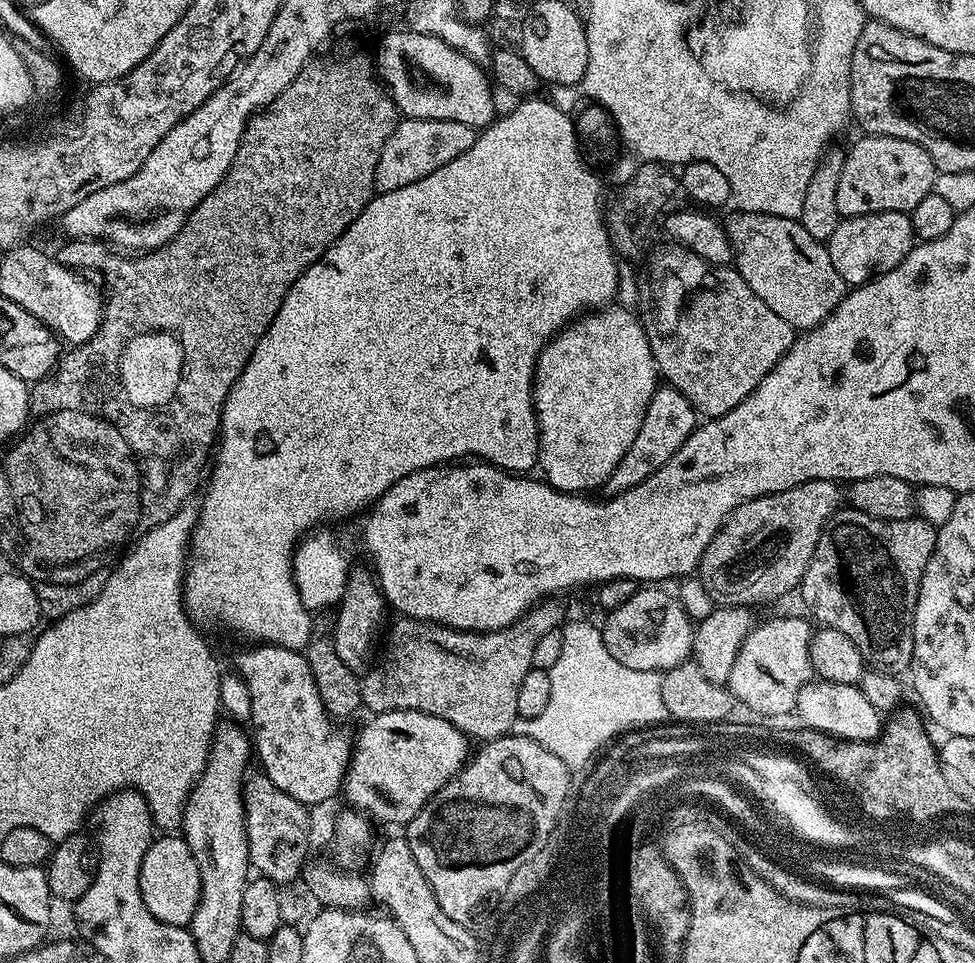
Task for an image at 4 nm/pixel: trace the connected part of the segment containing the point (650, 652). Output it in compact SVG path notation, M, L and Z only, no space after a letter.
M641 587L630 602L622 602L622 606L607 613L608 621L602 624L606 650L610 650L622 666L630 666L630 670L663 673L693 655L694 620L672 592L663 592L660 588L663 587Z

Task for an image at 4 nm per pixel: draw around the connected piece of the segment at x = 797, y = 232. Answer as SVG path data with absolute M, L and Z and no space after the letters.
M733 211L729 220L723 221L726 234L730 238L730 246L734 257L734 267L740 277L778 314L778 318L786 318L790 326L797 330L807 330L818 327L827 316L836 309L843 298L846 285L844 279L834 270L834 262L830 262L825 241L814 239L799 219L778 218L774 214L758 214L757 212Z

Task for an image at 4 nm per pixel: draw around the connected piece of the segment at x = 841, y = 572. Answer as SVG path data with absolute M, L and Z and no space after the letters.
M851 506L841 507L828 520L828 525L818 538L814 558L810 558L810 566L800 582L798 596L812 611L811 619L817 625L842 630L842 634L858 646L869 669L900 674L912 663L914 610L926 562L930 562L930 554L934 554L936 534L937 529L929 520L879 520Z

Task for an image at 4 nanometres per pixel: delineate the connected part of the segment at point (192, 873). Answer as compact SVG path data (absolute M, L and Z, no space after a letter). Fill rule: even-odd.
M164 834L161 838L153 839L152 845L146 850L146 858L142 858L142 870L140 871L140 889L142 890L142 902L146 902L146 910L154 914L162 922L170 926L183 928L191 925L196 907L200 901L200 871L198 862L190 850L190 846L185 842L183 835Z

